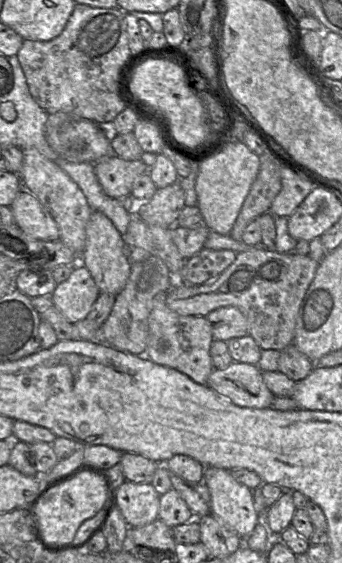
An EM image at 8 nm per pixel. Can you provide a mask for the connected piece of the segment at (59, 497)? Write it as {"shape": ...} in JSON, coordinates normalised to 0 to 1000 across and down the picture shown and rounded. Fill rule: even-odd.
{"shape":[[[240,838],[213,851],[149,869],[99,899],[91,920],[111,952],[146,972],[205,966],[234,933],[295,908],[310,885],[304,856],[266,838]]]}

